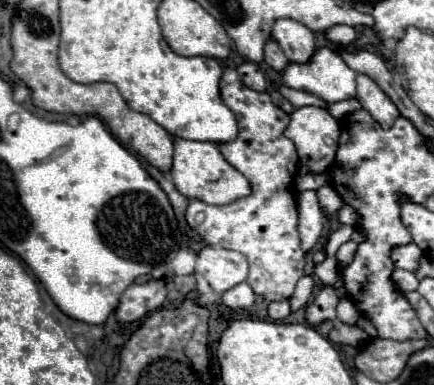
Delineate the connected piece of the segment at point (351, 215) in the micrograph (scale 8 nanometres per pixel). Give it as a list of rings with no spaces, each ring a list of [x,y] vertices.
[[[343,206],[341,210],[339,210],[339,222],[341,224],[347,224],[347,226],[353,226],[353,228],[357,228],[359,226],[359,214],[351,208],[351,206]]]

